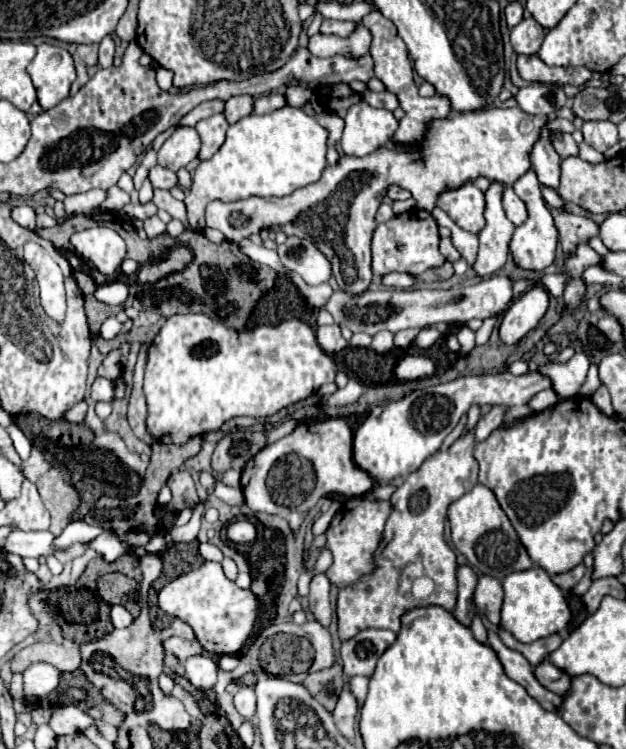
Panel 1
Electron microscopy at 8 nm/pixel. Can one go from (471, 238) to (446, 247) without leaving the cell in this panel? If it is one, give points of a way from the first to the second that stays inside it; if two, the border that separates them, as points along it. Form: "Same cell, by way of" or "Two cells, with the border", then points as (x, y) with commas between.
Two cells, with the border (452, 241), (454, 247), (456, 247), (456, 249), (460, 252), (461, 258)

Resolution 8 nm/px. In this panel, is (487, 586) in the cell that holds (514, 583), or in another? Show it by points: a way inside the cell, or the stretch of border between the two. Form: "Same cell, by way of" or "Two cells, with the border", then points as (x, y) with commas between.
Two cells, with the border (499, 626), (501, 621), (501, 610), (505, 595), (502, 581)

